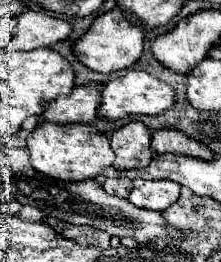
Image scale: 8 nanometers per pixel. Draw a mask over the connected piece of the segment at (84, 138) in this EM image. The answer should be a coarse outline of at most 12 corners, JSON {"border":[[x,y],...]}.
{"border":[[40,122],[30,164],[56,180],[98,178],[114,162],[90,124]]}

